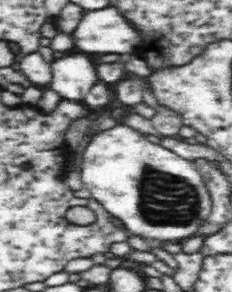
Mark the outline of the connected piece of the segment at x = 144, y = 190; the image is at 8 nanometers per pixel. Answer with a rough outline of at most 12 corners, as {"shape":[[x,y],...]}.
{"shape":[[123,124],[81,151],[81,181],[133,234],[197,233],[210,211],[184,157]]}

